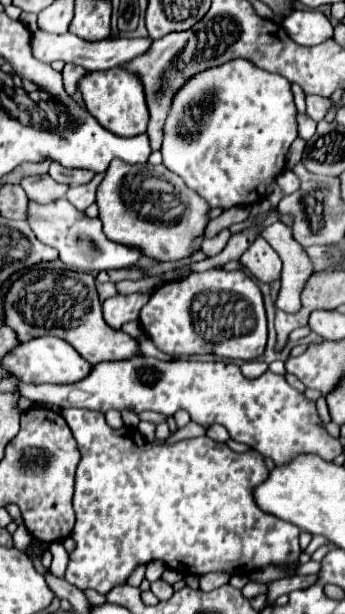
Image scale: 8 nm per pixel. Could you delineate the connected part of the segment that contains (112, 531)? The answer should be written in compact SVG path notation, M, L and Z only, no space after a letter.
M67 407L61 409L61 415L81 451L73 497L77 521L71 539L75 541L75 549L69 553L65 571L65 581L71 585L107 595L113 587L127 583L139 565L151 561L163 561L181 575L201 577L213 571L231 575L251 573L251 569L257 571L267 563L299 559L299 529L293 523L263 513L253 501L253 487L269 475L259 451L235 453L225 443L217 443L207 435L183 439L173 445L155 445L145 439L141 441L141 433L133 427L123 427L121 431L111 429L99 411Z

